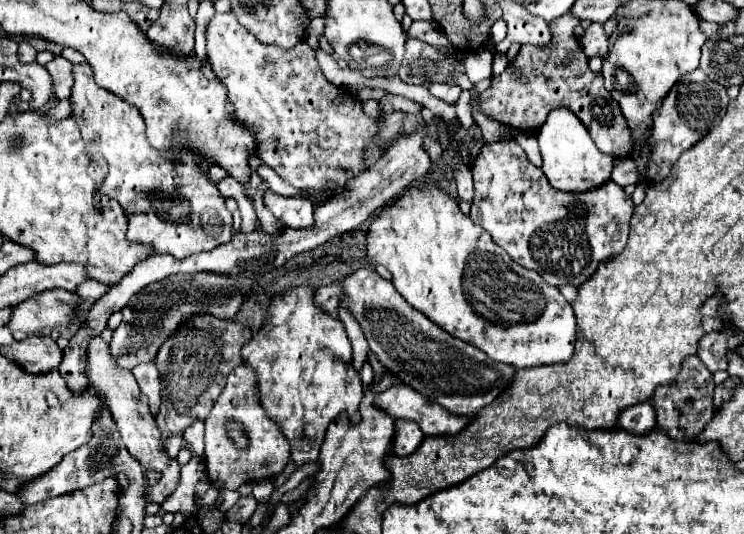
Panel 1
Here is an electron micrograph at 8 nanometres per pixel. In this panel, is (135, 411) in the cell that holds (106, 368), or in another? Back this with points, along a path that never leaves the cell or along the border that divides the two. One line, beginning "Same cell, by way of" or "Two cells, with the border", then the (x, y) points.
Same cell, by way of (130, 413)

